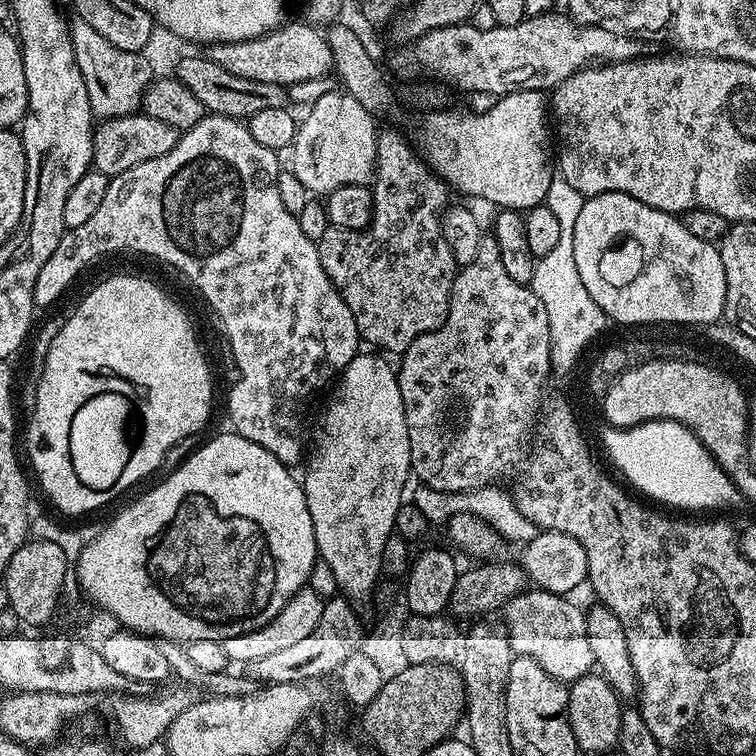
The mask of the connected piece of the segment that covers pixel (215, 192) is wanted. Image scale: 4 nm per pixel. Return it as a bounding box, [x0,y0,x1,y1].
[34,114,361,466]

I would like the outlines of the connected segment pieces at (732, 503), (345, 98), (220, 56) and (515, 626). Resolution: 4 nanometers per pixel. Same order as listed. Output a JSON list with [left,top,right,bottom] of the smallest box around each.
[[604,420,742,508],[290,91,378,194],[206,22,333,86],[503,590,596,686]]

